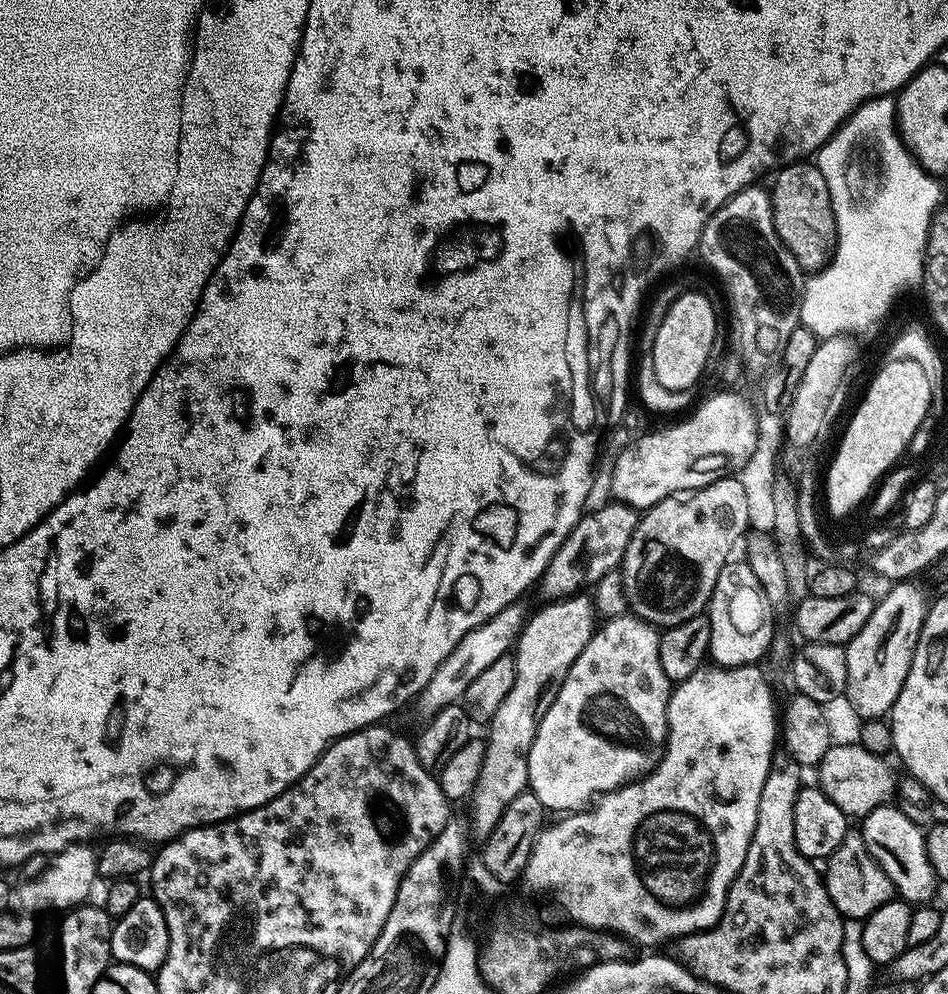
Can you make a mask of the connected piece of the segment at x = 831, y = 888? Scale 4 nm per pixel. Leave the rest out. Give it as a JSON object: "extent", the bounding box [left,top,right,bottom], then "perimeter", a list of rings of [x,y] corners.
{"extent":[822,830,897,922],"perimeter":[[[858,830],[848,831],[846,838],[842,838],[838,850],[828,855],[822,875],[826,890],[830,894],[830,902],[834,902],[841,916],[849,920],[862,922],[870,914],[874,914],[878,906],[886,906],[886,902],[890,902],[897,895],[896,886],[890,882],[882,866],[878,866],[878,862],[866,846],[863,834]]]}

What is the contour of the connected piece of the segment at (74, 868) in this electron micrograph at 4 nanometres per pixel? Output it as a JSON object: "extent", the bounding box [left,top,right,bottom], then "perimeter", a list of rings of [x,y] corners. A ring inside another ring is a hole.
{"extent":[14,843,98,914],"perimeter":[[[87,843],[72,844],[61,852],[53,852],[39,857],[38,862],[27,865],[29,880],[24,880],[14,888],[14,900],[19,911],[24,914],[40,912],[60,912],[75,909],[83,905],[98,881],[96,871],[97,849]],[[20,904],[20,905],[19,905]],[[63,908],[68,908],[64,909]]]}

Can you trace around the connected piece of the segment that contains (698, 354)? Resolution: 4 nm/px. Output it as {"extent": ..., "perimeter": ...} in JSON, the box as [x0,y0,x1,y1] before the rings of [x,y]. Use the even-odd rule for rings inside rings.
{"extent":[650,290,717,392],"perimeter":[[[685,290],[670,305],[665,317],[655,325],[656,337],[650,345],[654,374],[658,374],[658,382],[662,382],[666,390],[687,392],[695,389],[704,367],[709,367],[710,348],[714,344],[717,323],[716,308],[711,298],[700,292]]]}

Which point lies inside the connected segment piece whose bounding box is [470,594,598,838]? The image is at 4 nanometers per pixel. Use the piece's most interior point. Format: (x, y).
(549, 643)

